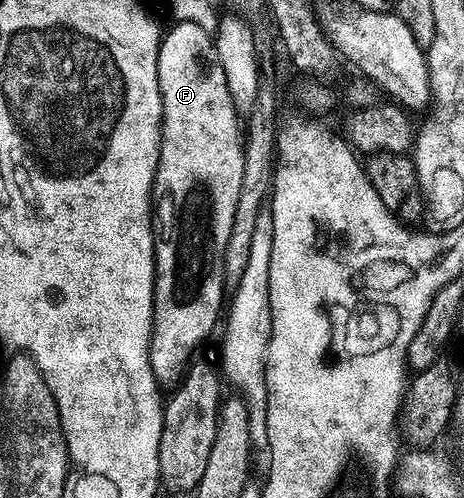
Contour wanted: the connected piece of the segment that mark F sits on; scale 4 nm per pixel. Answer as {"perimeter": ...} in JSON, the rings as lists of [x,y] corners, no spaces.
{"perimeter":[[[176,23],[172,25],[172,28],[167,28],[166,34],[160,40],[160,52],[158,53],[158,85],[160,86],[160,96],[162,97],[162,121],[160,122],[160,156],[158,157],[158,165],[156,166],[156,182],[154,184],[154,246],[156,249],[156,285],[152,288],[152,342],[148,344],[148,360],[152,366],[152,372],[156,378],[157,384],[165,385],[164,383],[172,383],[172,385],[179,384],[180,380],[184,378],[189,366],[192,354],[196,351],[196,346],[211,333],[216,327],[216,322],[221,322],[222,309],[220,313],[220,306],[222,308],[226,303],[226,290],[224,285],[223,275],[223,261],[224,261],[224,250],[226,249],[227,242],[230,241],[231,226],[234,225],[235,219],[235,207],[238,205],[239,191],[242,189],[243,179],[243,159],[244,159],[244,139],[242,138],[242,119],[238,114],[238,108],[236,103],[233,101],[230,95],[230,89],[228,88],[228,81],[224,76],[224,69],[222,67],[222,61],[218,57],[216,52],[216,45],[213,36],[206,29],[202,29],[198,25],[193,23]]]}

